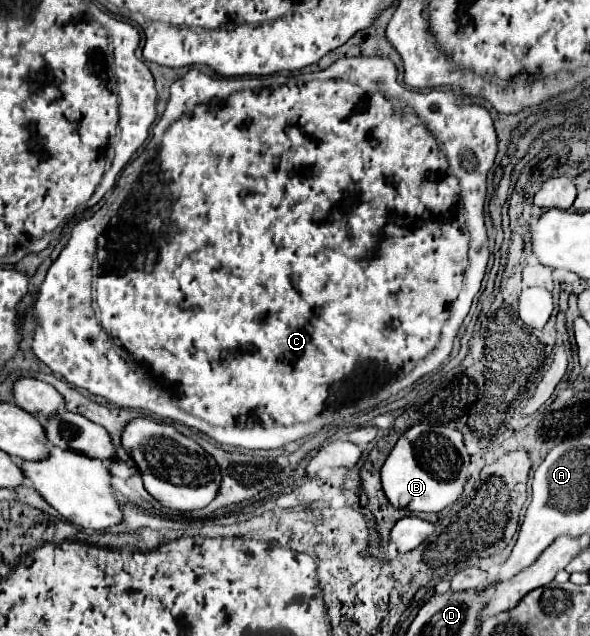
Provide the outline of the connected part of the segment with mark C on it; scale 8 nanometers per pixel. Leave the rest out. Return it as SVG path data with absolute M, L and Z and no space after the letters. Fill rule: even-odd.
M351 57L351 59L339 59L339 60L338 60L338 61L337 61L337 62L335 62L335 63L334 63L334 64L333 64L333 65L331 65L331 66L330 66L330 67L329 67L329 68L327 68L327 69L325 69L325 70L322 70L322 71L318 71L318 72L311 72L311 73L309 73L309 81L305 81L305 79L301 79L301 77L291 77L291 79L287 79L287 81L285 81L285 83L267 83L267 85L259 85L259 83L261 83L261 81L259 81L259 79L257 79L257 77L205 77L205 75L203 75L203 73L197 73L197 69L193 69L193 71L189 71L189 73L187 73L187 75L185 75L185 77L181 77L181 79L177 79L177 81L175 81L175 83L173 83L173 85L171 85L171 87L169 87L169 93L171 93L171 95L169 95L169 103L167 103L167 109L165 109L165 113L163 113L163 117L161 117L161 121L157 121L157 125L155 125L155 127L153 127L153 137L151 137L151 139L161 139L161 141L159 141L159 145L157 145L157 147L155 147L155 149L149 149L149 145L147 145L147 147L145 147L145 149L143 149L143 151L141 151L141 155L139 155L139 157L137 157L137 159L135 159L135 161L133 161L133 163L129 163L129 165L127 165L127 167L125 167L125 169L123 169L123 171L121 171L121 175L119 175L119 179L117 179L117 185L115 185L115 189L113 189L113 193L111 193L111 201L109 201L109 203L107 203L107 205L105 205L105 207L103 207L103 209L109 209L109 211L107 211L107 227L105 227L105 229L103 229L103 231L101 231L101 235L99 235L99 239L103 239L103 241L99 241L99 251L97 251L97 231L95 231L95 225L97 225L97 219L95 219L95 217L91 217L91 219L85 219L85 221L81 221L81 223L77 223L77 225L75 225L75 227L73 227L73 233L71 233L71 239L69 239L69 243L67 243L67 245L65 245L65 249L63 249L63 251L61 251L61 255L59 255L59 257L57 257L57 261L55 261L55 263L53 263L53 265L51 265L51 267L49 267L49 271L47 271L47 277L45 277L45 281L43 281L43 285L41 285L41 289L39 289L39 297L37 297L37 303L35 303L35 315L37 315L37 317L39 317L39 327L37 327L37 329L35 329L35 337L33 337L33 353L35 353L35 355L37 355L37 359L39 359L39 361L43 361L43 363L45 363L45 365L47 365L47 367L49 367L49 369L53 369L53 371L55 371L55 373L59 373L59 375L61 375L61 377L65 377L65 379L67 379L67 381L69 381L69 383L71 383L71 385L75 385L75 387L83 387L83 389L87 389L87 391L89 391L89 393L93 393L93 395L99 395L99 397L105 397L105 399L107 399L107 401L109 401L109 407L111 407L111 408L113 408L113 407L115 407L115 408L118 408L118 409L120 409L120 408L121 408L121 409L133 409L133 411L139 411L139 413L143 413L143 415L139 415L139 417L140 417L140 416L148 416L148 417L153 417L153 418L154 418L154 419L157 419L157 420L161 420L161 421L163 421L163 420L165 420L165 421L167 421L167 422L170 422L170 423L173 423L173 424L181 424L181 425L185 425L185 426L187 426L187 427L189 427L189 428L190 428L190 429L192 429L192 430L195 430L195 433L197 433L197 435L199 435L199 436L200 436L200 437L203 437L203 438L204 438L204 439L205 439L205 440L206 440L206 441L208 441L208 442L209 442L209 443L213 443L213 445L215 445L215 447L219 447L219 445L220 445L220 446L221 446L221 445L235 445L235 447L245 447L245 449L279 449L279 447L283 447L283 445L287 445L287 443L291 443L291 441L297 441L297 439L301 439L301 437L305 437L305 435L313 435L313 433L315 433L315 429L317 429L317 423L315 423L315 425L309 425L309 419L313 419L313 417L315 417L315 415L319 415L319 411L323 411L323 407L325 407L325 401L327 401L327 397L329 397L329 387L331 387L331 385L333 385L333 383L337 383L337 381L339 381L339 379L343 379L343 377L345 377L345 375L349 375L349 373L351 373L351 371L353 371L353 369L355 369L355 365L357 365L357 363L359 363L359 361L363 361L363 359L377 359L377 361L385 361L385 363L387 363L387 365L395 365L395 367L401 367L401 365L403 365L403 363L409 363L409 361L411 361L411 372L410 372L410 373L409 373L409 374L407 374L407 375L406 375L406 376L405 376L405 377L403 377L403 378L402 378L402 379L401 379L401 380L399 380L399 381L398 381L398 385L392 385L392 386L393 386L393 387L395 387L395 388L396 388L396 389L397 389L397 391L400 391L400 390L402 390L402 389L404 389L404 388L405 388L405 387L408 387L408 386L410 386L410 385L411 385L411 384L413 384L413 383L414 383L414 382L416 382L416 381L417 381L417 380L419 380L419 379L420 379L420 378L422 378L422 377L423 377L423 376L425 376L425 375L426 375L426 374L429 374L429 373L431 373L431 372L432 372L432 371L433 371L433 370L435 370L435 369L436 369L436 368L437 368L437 367L439 367L439 365L441 365L441 363L443 363L443 361L445 361L445 359L447 359L447 357L449 357L449 354L450 354L450 353L451 353L451 349L453 349L453 339L455 339L455 335L457 335L457 333L459 333L459 327L461 327L461 321L464 321L464 319L465 319L465 317L466 317L466 316L467 316L467 314L468 314L468 312L469 312L469 310L470 310L470 308L471 308L471 305L472 305L472 302L473 302L473 299L474 299L474 297L475 297L475 296L476 296L476 294L477 294L477 293L478 293L478 292L479 292L479 291L480 291L480 288L481 288L481 282L482 282L482 280L483 280L483 275L485 275L485 267L487 267L487 264L488 264L488 261L489 261L489 248L488 248L488 247L489 247L489 241L488 241L488 237L487 237L487 231L486 231L486 227L485 227L485 219L483 219L483 203L485 203L485 187L487 187L487 173L489 173L489 169L491 169L491 167L493 167L493 163L495 163L495 155L497 155L497 133L495 133L495 129L493 129L493 121L491 121L491 117L489 117L489 119L487 119L487 111L485 111L485 109L483 109L483 107L479 107L479 105L467 105L467 107L459 107L459 105L457 105L457 101L455 101L455 95L453 95L453 93L451 93L451 91L439 91L439 90L436 90L436 89L433 89L433 90L430 90L430 91L428 91L428 92L425 92L425 93L421 93L421 92L420 92L420 91L418 91L418 90L414 90L414 89L408 89L408 88L407 88L407 87L406 87L406 86L405 86L405 85L402 85L402 84L400 84L400 83L397 83L397 69L395 69L395 65L393 65L393 61L391 61L391 59L381 59L381 57ZM193 103L201 103L201 105L197 105L197 107L195 107L195 109L193 109L193 111L191 111L191 113L185 113L185 107L193 107ZM429 131L431 131L431 133L433 133L433 135L437 135L437 141L439 141L439 143L441 143L441 147L445 147L445 153L443 153L443 151L441 151L441 147L439 147L439 143L435 143L435 137L433 137L433 135L429 135ZM95 251L97 251L97 253L99 253L99 255L97 255L97 261L99 261L99 267L97 267L97 269L99 269L99 273L97 273L97 287L95 287L95 291L97 291L97 307L99 307L99 323L101 323L101 327L103 327L103 329L105 329L105 331L103 331L103 329L101 329L101 327L99 327L99 323L97 323L97 319L95 319L95 313L94 313L94 310L93 310L93 309L91 309L91 263L93 263L93 259L95 259ZM153 377L163 377L163 379L167 379L167 381L168 381L168 382L170 382L170 383L171 383L171 384L175 384L175 393L174 393L174 392L172 392L172 391L171 391L171 389L170 389L170 390L169 390L169 391L165 391L165 389L164 389L164 388L162 388L162 387L161 387L161 388L160 388L160 387L159 387L159 382L158 382L158 380L159 380L159 379L158 379L158 378L156 378L156 379L155 379L155 380L156 380L156 381L155 381L155 383L153 383ZM319 377L321 377L321 379L323 379L323 377L325 377L325 385L321 385L321 383L319 383L319 381L317 381L317 379L319 379ZM239 417L247 417L247 419L255 419L255 421L257 421L257 422L261 422L261 423L262 423L262 425L259 425L259 423L255 423L255 425L245 425L245 427L237 427L237 425L233 425L233 427L225 427L225 425L231 425L231 423L235 423L235 421L237 421L237 419L239 419Z

